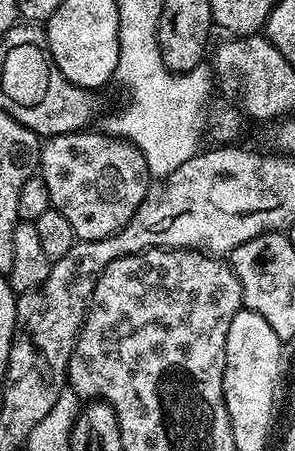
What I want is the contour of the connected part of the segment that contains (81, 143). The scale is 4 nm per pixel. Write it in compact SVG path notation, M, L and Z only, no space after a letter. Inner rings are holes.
M80 130L52 136L42 145L39 154L39 168L45 186L49 186L51 206L61 210L61 214L69 218L76 241L79 242L103 240L106 236L112 236L113 233L122 230L129 218L133 218L137 206L141 206L148 188L153 183L151 171L148 170L147 162L136 144L118 135L106 136L103 132L91 131Z

